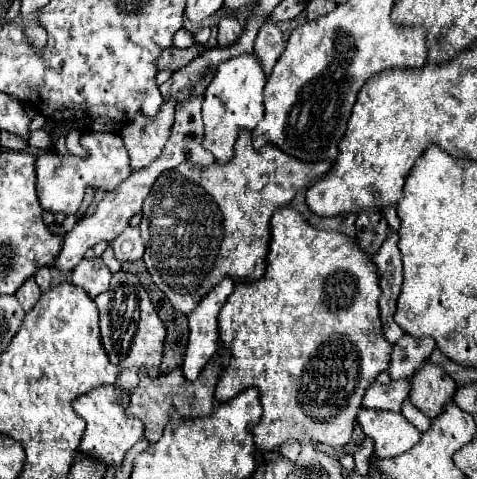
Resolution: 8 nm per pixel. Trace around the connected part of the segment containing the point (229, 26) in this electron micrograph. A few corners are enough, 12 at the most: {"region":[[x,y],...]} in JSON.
{"region":[[236,16],[218,22],[218,46],[238,40],[242,24]]}

